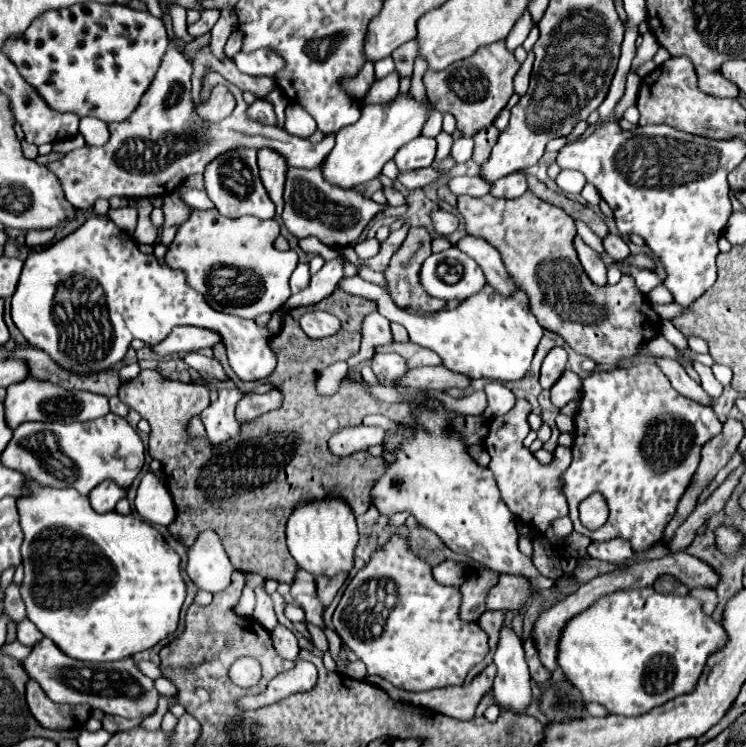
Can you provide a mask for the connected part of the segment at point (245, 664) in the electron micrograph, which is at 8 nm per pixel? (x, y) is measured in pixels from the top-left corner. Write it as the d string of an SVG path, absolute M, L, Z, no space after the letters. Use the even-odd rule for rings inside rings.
M242 657L236 660L236 663L228 671L232 683L238 687L252 687L256 685L262 676L260 664L256 659L251 657ZM248 669L249 671L246 671Z

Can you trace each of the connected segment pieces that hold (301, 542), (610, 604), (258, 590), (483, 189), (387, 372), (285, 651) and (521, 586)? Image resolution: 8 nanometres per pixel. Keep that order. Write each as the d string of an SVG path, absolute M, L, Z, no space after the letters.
M322 499L320 503L308 501L300 503L292 513L292 519L286 527L288 549L296 559L298 567L312 575L334 577L340 571L352 571L354 567L354 549L358 543L356 517L344 499Z
M648 587L606 595L598 599L590 611L576 615L562 633L558 665L580 689L586 701L596 701L614 715L638 717L678 695L690 693L698 683L708 655L720 649L724 643L724 629L710 615L702 613L702 607L696 599L690 595L660 595Z
M264 586L256 587L254 592L256 596L256 606L253 619L267 631L271 632L278 625L272 600L266 593Z
M482 175L478 177L454 177L448 181L448 187L456 195L488 195L492 183L486 181Z
M378 353L374 357L374 365L372 365L372 371L376 373L376 377L382 381L382 385L386 387L392 387L392 381L400 375L404 375L404 371L408 371L404 359L400 359L398 353Z
M278 625L274 631L272 631L272 641L274 641L274 647L278 651L280 657L284 659L290 659L290 661L298 661L298 653L300 653L300 647L298 647L298 641L296 641L296 635Z
M500 575L496 587L486 597L486 609L522 611L524 603L534 595L530 579L515 575Z

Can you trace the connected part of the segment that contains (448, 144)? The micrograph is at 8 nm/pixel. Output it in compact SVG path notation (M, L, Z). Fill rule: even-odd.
M440 131L436 135L436 141L438 141L438 151L436 151L436 159L444 159L446 155L450 155L450 149L452 149L452 135L448 135L446 131Z

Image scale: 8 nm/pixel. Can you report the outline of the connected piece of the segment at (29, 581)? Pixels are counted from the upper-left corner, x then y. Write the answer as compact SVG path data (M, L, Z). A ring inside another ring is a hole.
M28 479L28 495L22 495L16 499L16 507L20 513L20 525L24 529L24 543L22 543L22 565L24 565L24 581L20 585L20 593L26 605L26 615L28 619L42 631L44 637L52 639L60 651L66 655L72 655L74 659L84 659L84 661L116 661L130 657L134 653L146 651L170 633L176 631L178 619L180 619L180 609L186 597L186 585L180 575L180 557L178 553L164 541L164 537L150 525L148 521L142 521L140 517L134 515L120 515L116 511L110 513L96 513L92 511L88 497L82 497L78 491L72 489L52 489L44 487L32 479Z

